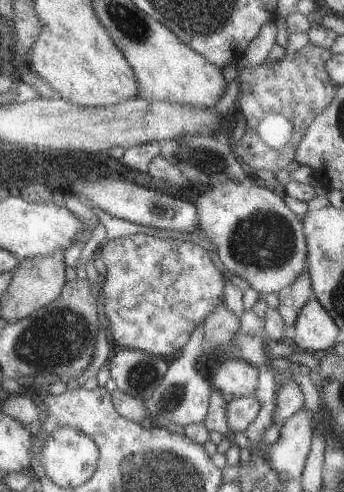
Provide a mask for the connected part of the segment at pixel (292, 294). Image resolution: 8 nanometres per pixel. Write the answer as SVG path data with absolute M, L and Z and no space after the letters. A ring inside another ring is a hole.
M307 266L294 282L279 290L279 304L276 310L286 325L283 340L289 341L289 338L293 336L294 321L298 318L300 309L312 296L311 278Z

